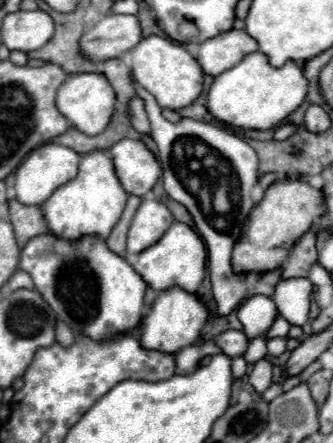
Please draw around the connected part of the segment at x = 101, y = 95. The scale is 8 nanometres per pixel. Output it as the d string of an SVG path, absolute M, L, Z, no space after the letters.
M74 73L68 75L68 79L60 85L58 95L56 95L56 105L60 113L72 121L76 129L80 129L86 135L98 135L106 129L110 123L110 117L114 113L114 89L108 83L108 79L100 73Z

